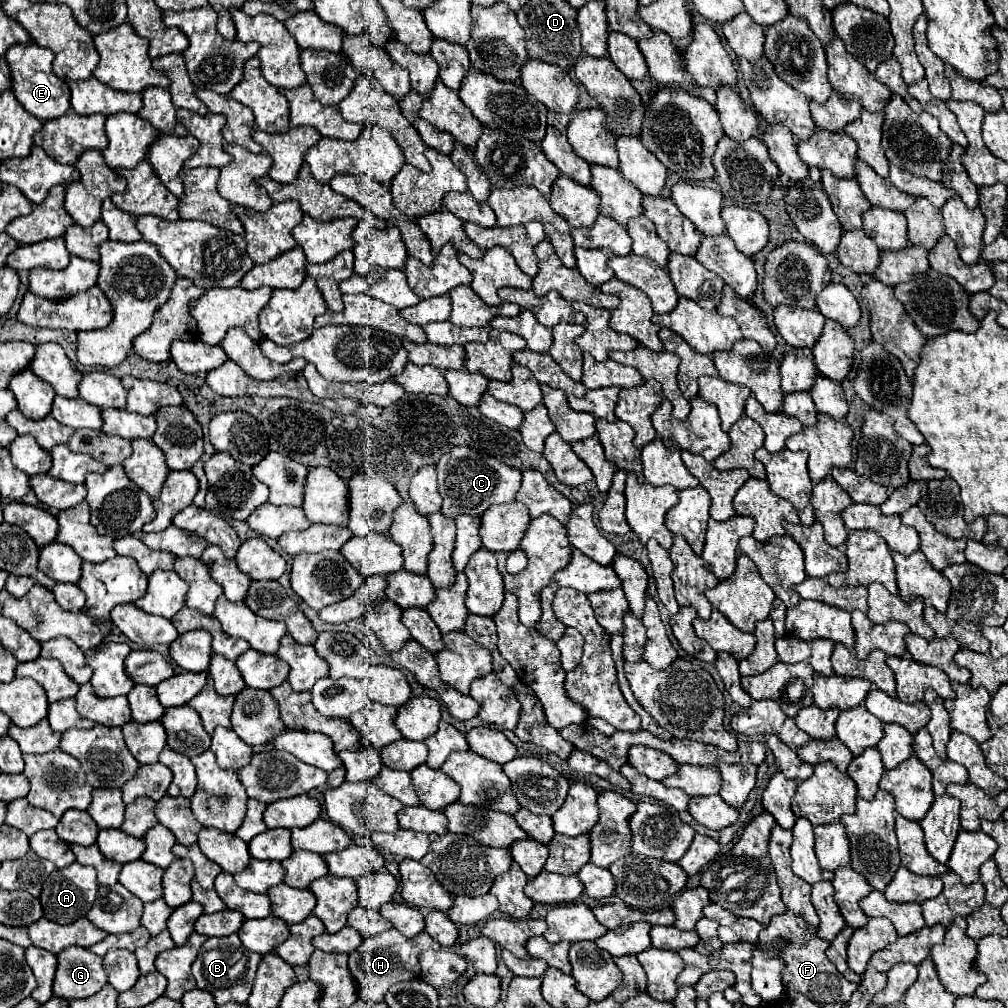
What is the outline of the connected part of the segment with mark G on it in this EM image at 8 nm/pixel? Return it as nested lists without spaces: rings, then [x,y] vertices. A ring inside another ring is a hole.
[[[65,947],[57,955],[57,973],[53,983],[53,993],[63,999],[85,999],[97,993],[105,981],[107,973],[103,969],[103,959],[85,947]]]

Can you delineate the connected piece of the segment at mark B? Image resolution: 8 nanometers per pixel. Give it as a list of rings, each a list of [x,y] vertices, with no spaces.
[[[237,933],[227,935],[227,937],[211,937],[199,949],[199,955],[193,963],[193,977],[195,977],[199,989],[209,991],[215,997],[217,1005],[245,1003],[253,989],[255,971],[257,971],[259,961],[261,961],[259,953],[251,953],[241,943]]]

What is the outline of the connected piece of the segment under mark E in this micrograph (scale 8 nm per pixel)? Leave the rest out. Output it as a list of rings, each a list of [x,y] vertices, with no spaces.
[[[15,45],[9,47],[5,53],[5,61],[11,69],[11,91],[15,93],[17,101],[37,119],[47,121],[61,117],[63,113],[69,111],[69,87],[65,81],[55,77],[51,73],[51,61],[53,55],[49,49],[39,47],[39,45]]]

